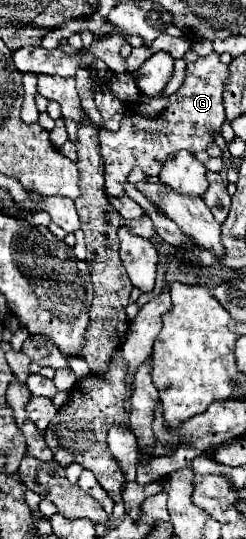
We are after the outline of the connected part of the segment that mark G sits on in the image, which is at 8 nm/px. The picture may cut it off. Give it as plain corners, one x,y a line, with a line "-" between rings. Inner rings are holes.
218,53
198,57
194,63
186,65
186,77
182,87
170,95
168,107
156,117
144,117
142,113
130,111
122,119
118,133
100,135
100,153
104,159
106,195
122,197
124,183
132,169
142,169
148,175
160,173
162,163
172,153
186,149
190,153
206,151
214,143
214,135
220,133
224,123
224,91
228,81
228,65
220,61

